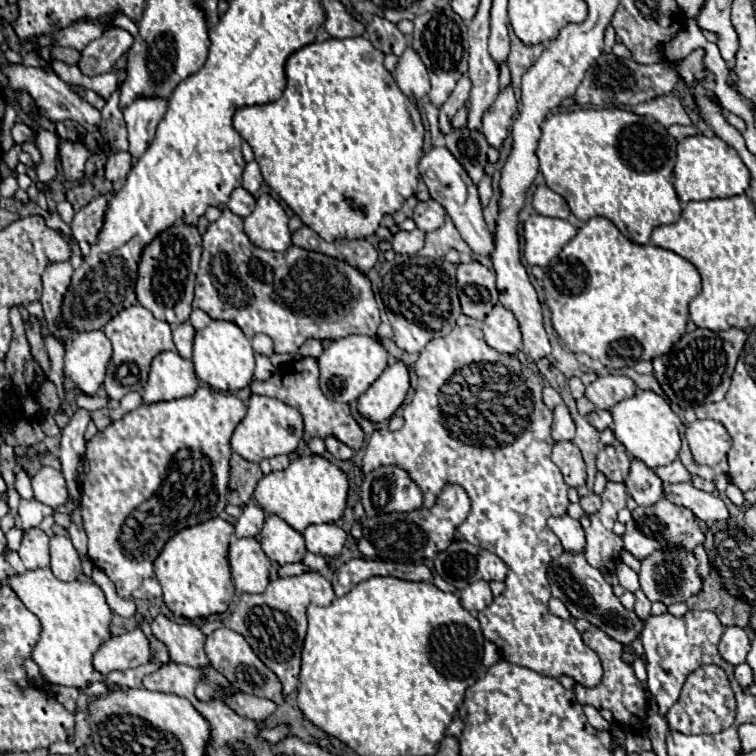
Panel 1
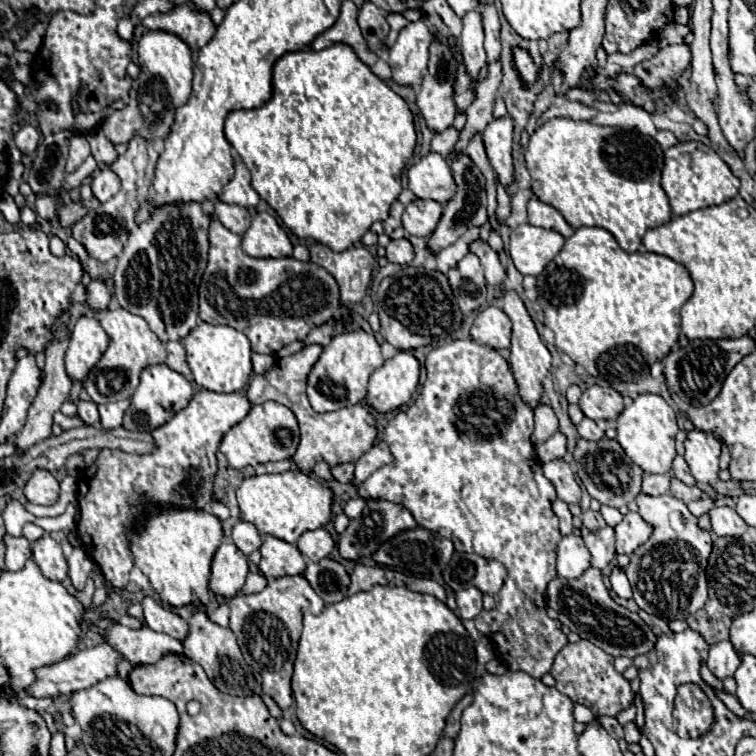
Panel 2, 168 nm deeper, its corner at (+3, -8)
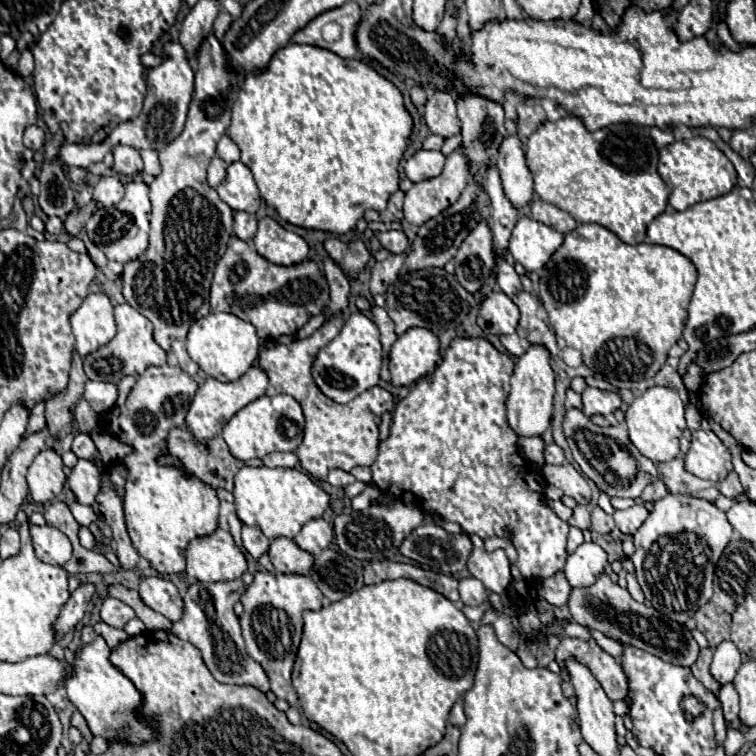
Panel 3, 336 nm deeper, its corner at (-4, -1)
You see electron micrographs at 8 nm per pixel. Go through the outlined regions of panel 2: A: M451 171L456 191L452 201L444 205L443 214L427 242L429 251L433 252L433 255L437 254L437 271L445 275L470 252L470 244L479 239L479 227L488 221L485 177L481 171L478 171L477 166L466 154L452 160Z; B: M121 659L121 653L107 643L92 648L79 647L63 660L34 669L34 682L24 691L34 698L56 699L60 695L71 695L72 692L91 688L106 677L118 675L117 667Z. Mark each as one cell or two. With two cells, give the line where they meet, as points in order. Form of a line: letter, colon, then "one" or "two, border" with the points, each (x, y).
A: two, border (478, 227), (471, 227), (455, 242), (436, 253)
B: one

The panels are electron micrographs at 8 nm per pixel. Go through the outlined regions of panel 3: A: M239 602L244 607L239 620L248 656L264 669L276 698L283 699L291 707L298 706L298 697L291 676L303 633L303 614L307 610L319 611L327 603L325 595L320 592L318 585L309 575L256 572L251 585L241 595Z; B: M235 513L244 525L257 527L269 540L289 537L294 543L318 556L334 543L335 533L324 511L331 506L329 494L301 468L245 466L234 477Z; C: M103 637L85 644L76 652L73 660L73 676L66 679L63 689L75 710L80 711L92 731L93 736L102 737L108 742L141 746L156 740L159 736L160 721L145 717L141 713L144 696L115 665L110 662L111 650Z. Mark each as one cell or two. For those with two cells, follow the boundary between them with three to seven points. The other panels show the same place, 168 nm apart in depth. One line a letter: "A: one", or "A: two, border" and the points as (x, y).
A: one
B: two, border (324, 517), (309, 520), (293, 538)
C: one

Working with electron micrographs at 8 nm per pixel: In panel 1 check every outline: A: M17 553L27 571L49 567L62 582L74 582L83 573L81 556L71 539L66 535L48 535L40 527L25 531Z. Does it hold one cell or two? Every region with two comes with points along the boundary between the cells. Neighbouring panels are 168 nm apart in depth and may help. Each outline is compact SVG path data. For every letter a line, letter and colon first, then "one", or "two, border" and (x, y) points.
A: two, border (51, 535), (49, 538), (49, 567)

